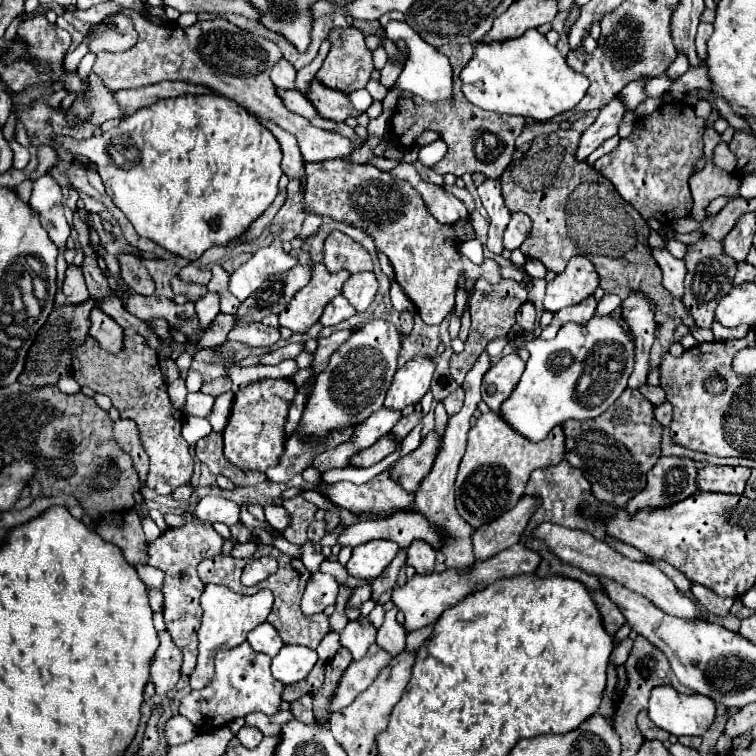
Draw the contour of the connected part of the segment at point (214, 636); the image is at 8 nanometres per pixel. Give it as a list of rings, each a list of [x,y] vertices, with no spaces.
[[[206,585],[204,593],[200,597],[204,615],[202,615],[202,625],[198,631],[198,641],[200,641],[198,643],[198,653],[200,653],[198,665],[196,665],[194,673],[190,675],[192,689],[204,689],[210,685],[210,681],[214,677],[214,657],[216,657],[218,649],[236,647],[240,643],[244,643],[246,635],[268,619],[268,613],[272,611],[272,603],[274,603],[274,597],[272,597],[272,591],[268,591],[268,589],[258,591],[256,595],[248,597],[248,595],[238,595],[222,585]]]

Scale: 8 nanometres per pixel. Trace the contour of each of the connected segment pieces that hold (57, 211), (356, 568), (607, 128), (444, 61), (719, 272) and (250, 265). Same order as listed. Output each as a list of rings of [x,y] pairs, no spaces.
[[[42,175],[34,181],[32,197],[30,197],[30,207],[40,213],[40,223],[48,231],[52,243],[58,247],[58,289],[62,292],[62,281],[64,281],[64,271],[68,267],[64,253],[66,253],[66,241],[70,237],[70,225],[64,217],[64,207],[62,207],[62,187],[50,177]]]
[[[368,541],[354,547],[346,569],[354,577],[376,579],[392,563],[398,549],[394,541]]]
[[[616,95],[608,105],[604,105],[604,109],[600,109],[598,119],[584,131],[582,139],[580,139],[580,147],[576,151],[576,157],[586,159],[594,149],[598,149],[608,137],[618,133],[618,127],[624,119],[624,115],[628,113],[624,101],[620,95]]]
[[[390,21],[386,25],[386,35],[394,41],[404,41],[408,49],[410,49],[410,57],[398,77],[398,81],[394,83],[394,97],[398,95],[398,91],[410,91],[420,95],[424,101],[428,103],[448,103],[454,97],[452,91],[452,67],[446,55],[442,55],[440,51],[436,51],[432,45],[428,45],[426,41],[422,41],[422,37],[418,33],[414,33],[414,29],[404,23],[404,21]]]
[[[700,239],[694,245],[688,245],[688,255],[686,255],[686,267],[688,267],[688,275],[684,281],[684,299],[682,303],[686,305],[686,309],[692,313],[692,317],[696,319],[696,325],[702,329],[710,329],[712,327],[712,313],[716,311],[716,305],[720,303],[720,299],[724,295],[728,295],[732,291],[732,277],[736,275],[736,261],[732,261],[732,257],[728,257],[722,249],[720,241],[714,239]]]
[[[274,241],[268,247],[258,249],[252,259],[248,263],[244,263],[242,267],[238,267],[232,275],[230,275],[230,283],[228,283],[228,291],[244,301],[248,299],[270,275],[276,273],[286,273],[288,269],[292,269],[298,261],[284,253],[282,249],[282,241]]]

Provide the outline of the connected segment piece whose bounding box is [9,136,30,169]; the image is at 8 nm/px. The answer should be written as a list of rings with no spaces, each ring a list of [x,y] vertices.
[[[15,136],[13,137],[12,141],[9,142],[9,145],[13,151],[12,168],[24,169],[24,167],[26,167],[30,161],[29,151],[16,141]]]

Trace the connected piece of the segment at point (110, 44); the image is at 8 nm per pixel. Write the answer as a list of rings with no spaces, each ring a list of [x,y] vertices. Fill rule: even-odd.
[[[108,15],[106,21],[100,21],[90,27],[88,33],[88,51],[126,51],[134,47],[138,41],[138,33],[130,17],[124,15]]]

